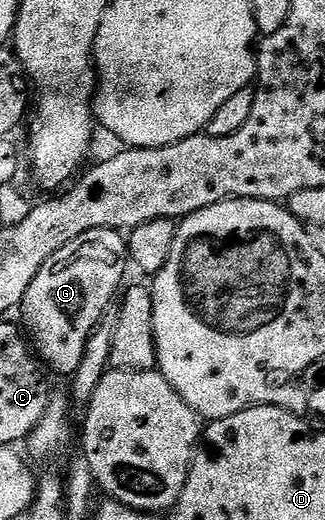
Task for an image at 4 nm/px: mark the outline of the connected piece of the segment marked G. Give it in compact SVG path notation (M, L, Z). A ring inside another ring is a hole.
M94 228L56 251L42 265L18 306L23 330L39 360L65 377L76 373L88 337L101 324L128 270L127 240L117 229ZM96 246L102 247L102 254Z

